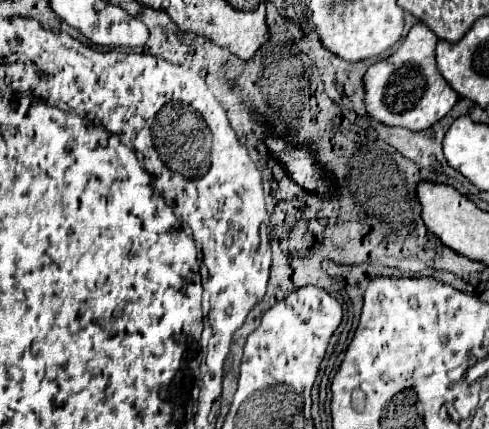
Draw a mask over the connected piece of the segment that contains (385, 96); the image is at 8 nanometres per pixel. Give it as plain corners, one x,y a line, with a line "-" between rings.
417,22
405,40
395,48
391,56
375,62
363,76
365,108
371,118
385,126
399,126
409,130
427,130
439,122
459,100
459,94
447,84
435,64
435,32
423,22

